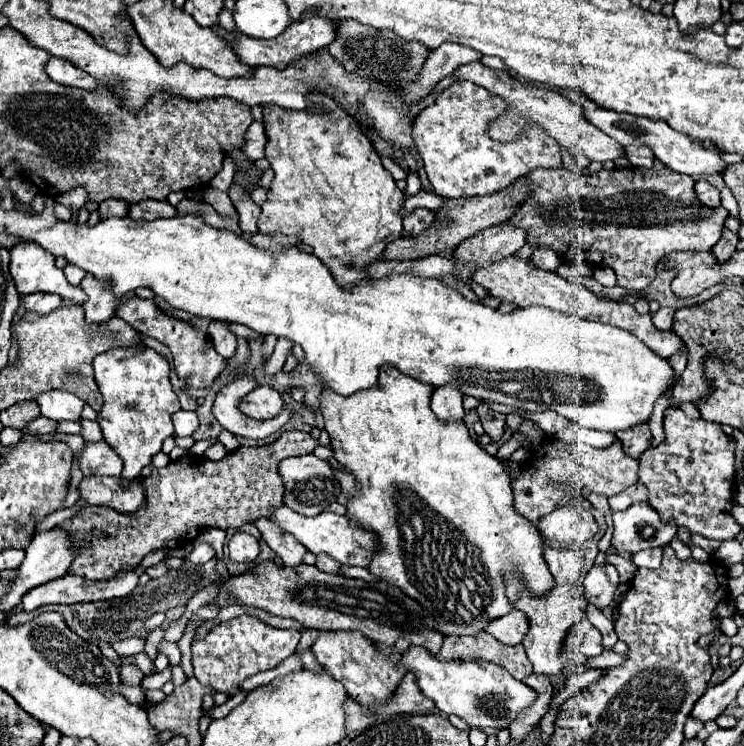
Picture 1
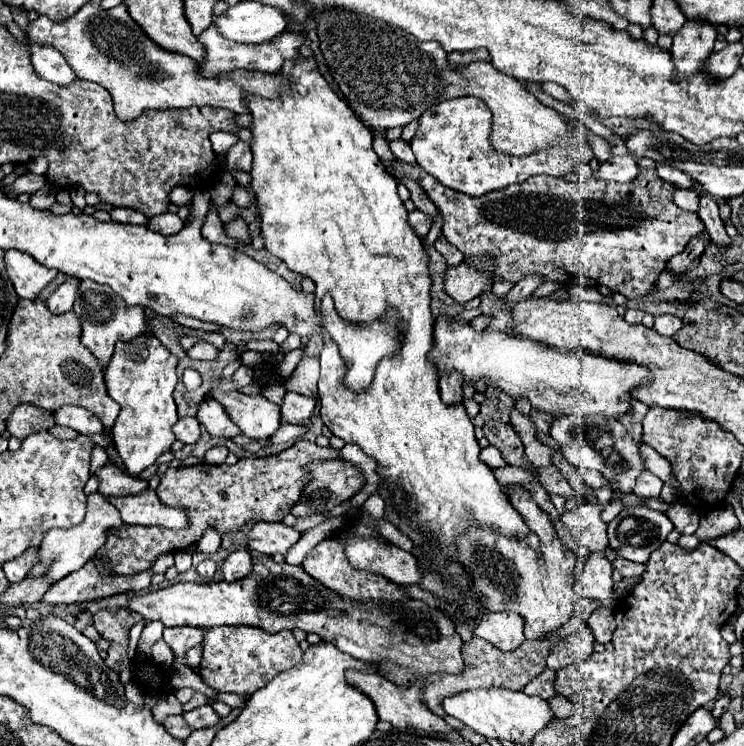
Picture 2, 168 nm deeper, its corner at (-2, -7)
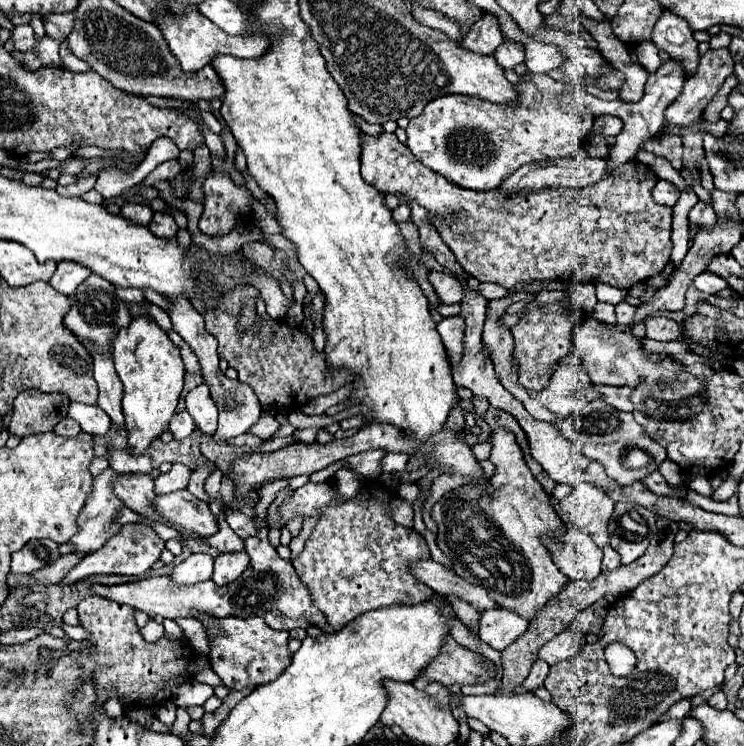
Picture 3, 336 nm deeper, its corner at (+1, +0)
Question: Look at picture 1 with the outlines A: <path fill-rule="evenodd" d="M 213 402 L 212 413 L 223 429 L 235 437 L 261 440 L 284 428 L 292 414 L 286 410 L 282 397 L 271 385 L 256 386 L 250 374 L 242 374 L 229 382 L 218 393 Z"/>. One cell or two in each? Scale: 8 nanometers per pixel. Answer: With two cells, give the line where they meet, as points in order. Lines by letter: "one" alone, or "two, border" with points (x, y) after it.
A: two, border (255, 385), (241, 399), (238, 405), (246, 415), (257, 419), (270, 419), (286, 410)

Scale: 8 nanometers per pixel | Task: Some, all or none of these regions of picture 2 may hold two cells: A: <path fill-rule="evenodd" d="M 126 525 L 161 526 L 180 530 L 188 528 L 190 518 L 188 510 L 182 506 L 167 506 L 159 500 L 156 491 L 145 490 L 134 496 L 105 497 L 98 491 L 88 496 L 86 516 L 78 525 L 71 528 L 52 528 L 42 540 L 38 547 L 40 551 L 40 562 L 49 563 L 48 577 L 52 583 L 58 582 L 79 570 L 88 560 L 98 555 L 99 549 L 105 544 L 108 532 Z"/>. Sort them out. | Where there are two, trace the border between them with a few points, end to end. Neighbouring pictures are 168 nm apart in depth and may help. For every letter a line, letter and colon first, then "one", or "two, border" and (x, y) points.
A: two, border (108, 497), (108, 501), (119, 512), (120, 518), (126, 524)

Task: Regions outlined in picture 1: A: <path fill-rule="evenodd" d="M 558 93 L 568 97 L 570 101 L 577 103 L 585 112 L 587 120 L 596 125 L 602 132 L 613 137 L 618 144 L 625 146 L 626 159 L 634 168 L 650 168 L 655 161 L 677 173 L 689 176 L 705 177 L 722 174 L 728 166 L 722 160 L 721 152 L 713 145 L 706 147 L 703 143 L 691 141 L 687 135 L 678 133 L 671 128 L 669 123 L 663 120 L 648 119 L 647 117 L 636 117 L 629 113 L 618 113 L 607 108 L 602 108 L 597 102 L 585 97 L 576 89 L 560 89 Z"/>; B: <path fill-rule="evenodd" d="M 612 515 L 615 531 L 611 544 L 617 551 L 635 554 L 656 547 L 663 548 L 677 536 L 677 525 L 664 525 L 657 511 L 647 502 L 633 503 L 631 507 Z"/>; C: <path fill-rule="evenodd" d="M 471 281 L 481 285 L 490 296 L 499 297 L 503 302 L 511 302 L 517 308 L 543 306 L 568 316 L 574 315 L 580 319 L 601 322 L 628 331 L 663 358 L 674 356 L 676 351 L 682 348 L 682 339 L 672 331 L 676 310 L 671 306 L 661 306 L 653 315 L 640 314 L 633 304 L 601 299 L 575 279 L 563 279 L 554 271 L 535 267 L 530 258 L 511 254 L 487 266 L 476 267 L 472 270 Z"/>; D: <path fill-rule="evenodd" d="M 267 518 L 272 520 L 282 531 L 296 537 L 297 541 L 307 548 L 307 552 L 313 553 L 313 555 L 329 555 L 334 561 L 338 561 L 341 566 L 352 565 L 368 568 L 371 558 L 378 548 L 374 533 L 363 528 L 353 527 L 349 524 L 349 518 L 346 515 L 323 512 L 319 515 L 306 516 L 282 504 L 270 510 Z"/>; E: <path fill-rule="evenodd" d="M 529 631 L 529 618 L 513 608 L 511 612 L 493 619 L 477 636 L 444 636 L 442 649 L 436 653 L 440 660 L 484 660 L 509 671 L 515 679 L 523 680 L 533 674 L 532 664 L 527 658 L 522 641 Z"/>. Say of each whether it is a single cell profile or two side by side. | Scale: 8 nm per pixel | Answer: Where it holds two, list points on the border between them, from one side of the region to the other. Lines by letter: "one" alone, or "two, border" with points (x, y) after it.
A: two, border (625, 146), (629, 144), (645, 144), (653, 152), (653, 156), (656, 159)
B: one
C: two, border (652, 315), (651, 322), (657, 328), (671, 330)
D: one
E: two, border (484, 631), (492, 634), (505, 644), (521, 644)

